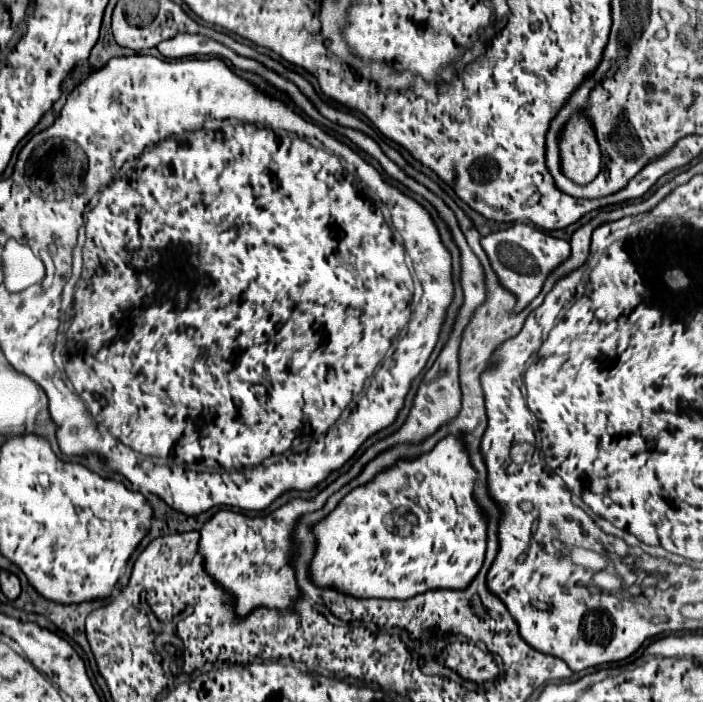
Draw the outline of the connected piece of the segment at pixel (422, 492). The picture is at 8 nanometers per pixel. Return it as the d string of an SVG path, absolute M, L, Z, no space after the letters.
M454 437L442 439L430 453L421 455L420 459L416 459L416 461L400 461L396 467L380 473L372 483L362 485L362 487L354 489L352 493L348 493L342 499L342 503L326 519L322 519L318 525L314 525L314 535L316 535L318 547L316 547L316 555L312 559L312 565L310 565L312 579L318 585L328 585L328 587L340 589L344 593L352 593L356 597L378 597L378 599L410 599L410 597L424 593L428 589L464 589L464 587L468 587L470 581L480 571L480 565L482 565L484 553L486 553L484 517L480 517L480 509L472 499L474 481L476 481L476 471L470 467L468 453L466 453L464 445Z

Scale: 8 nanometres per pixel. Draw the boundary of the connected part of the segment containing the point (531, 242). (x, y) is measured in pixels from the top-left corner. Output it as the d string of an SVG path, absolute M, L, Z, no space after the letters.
M514 223L508 229L490 233L482 237L482 247L488 253L488 259L500 279L500 283L510 289L518 297L518 309L524 309L542 289L548 273L560 265L570 255L570 243L564 239L556 239L532 223Z

